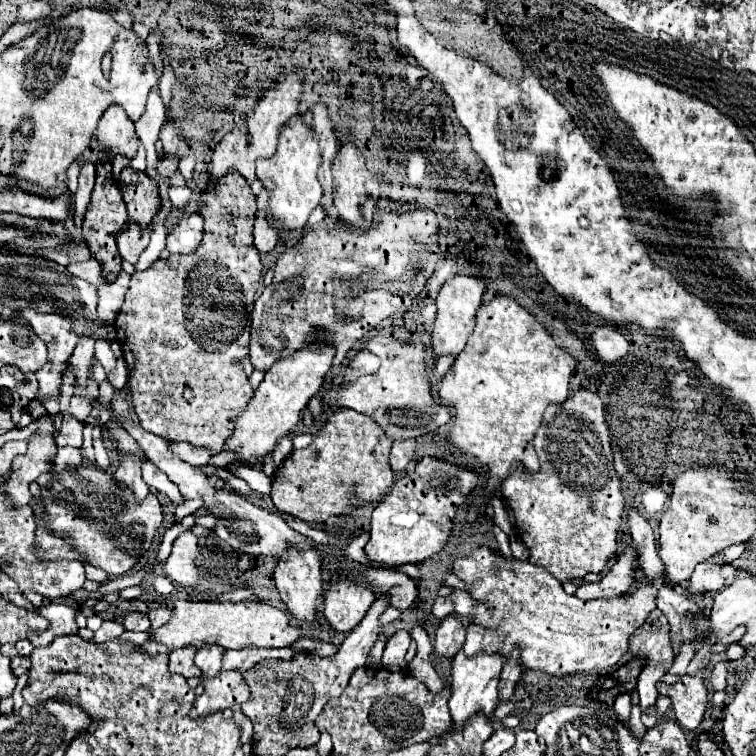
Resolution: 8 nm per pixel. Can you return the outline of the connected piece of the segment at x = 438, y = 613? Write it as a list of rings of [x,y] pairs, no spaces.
[[[438,596],[436,600],[434,600],[434,606],[432,606],[432,614],[436,616],[436,618],[446,618],[446,616],[450,616],[454,612],[454,602],[452,602],[452,596]]]

